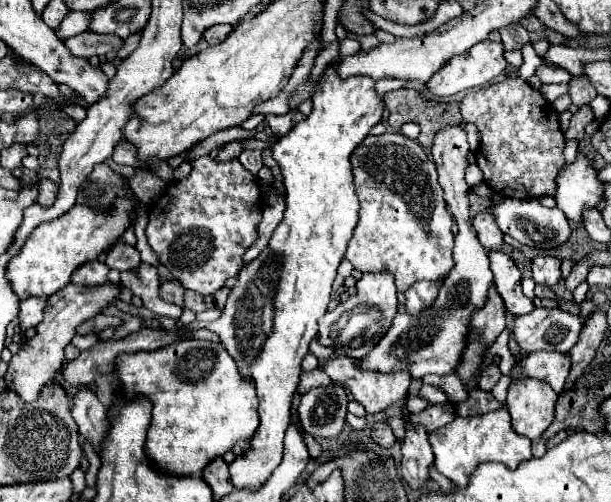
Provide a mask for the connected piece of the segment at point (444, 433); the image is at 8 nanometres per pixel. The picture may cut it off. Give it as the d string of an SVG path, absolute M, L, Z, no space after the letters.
M495 410L471 418L457 416L453 422L431 432L429 442L435 454L435 468L457 486L467 486L469 476L483 462L503 462L507 468L515 470L523 460L529 460L533 456L531 440L519 436L511 428L511 416L507 410Z

